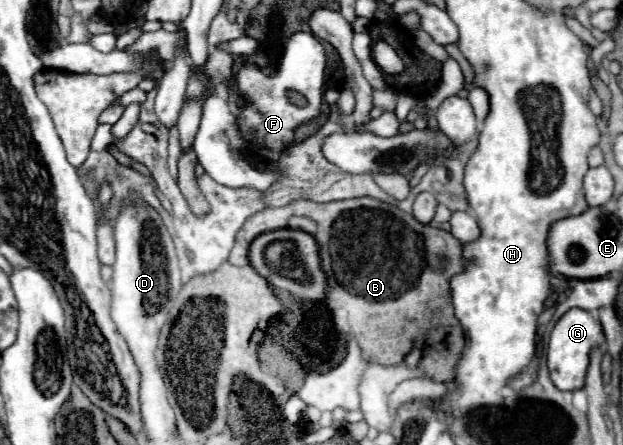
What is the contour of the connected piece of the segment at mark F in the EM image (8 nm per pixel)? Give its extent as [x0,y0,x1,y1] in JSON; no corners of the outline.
[236,33,326,151]

